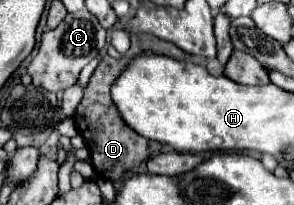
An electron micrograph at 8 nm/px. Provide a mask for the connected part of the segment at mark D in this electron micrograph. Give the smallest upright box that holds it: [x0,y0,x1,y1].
[75,34,187,182]

